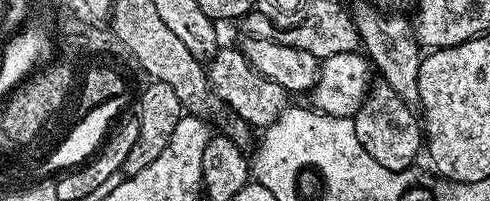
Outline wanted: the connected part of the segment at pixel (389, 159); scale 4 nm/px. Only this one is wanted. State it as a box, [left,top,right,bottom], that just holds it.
[353,82,425,172]

